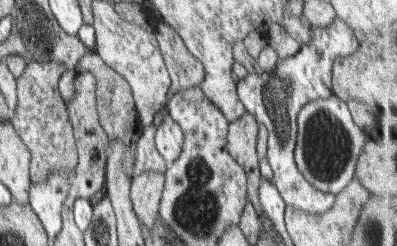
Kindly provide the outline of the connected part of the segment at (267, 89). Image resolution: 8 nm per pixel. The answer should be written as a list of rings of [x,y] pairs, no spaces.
[[[337,16],[328,27],[310,29],[310,43],[288,59],[279,59],[272,73],[250,74],[237,82],[237,93],[248,113],[267,128],[267,159],[273,170],[274,186],[286,206],[308,214],[325,213],[335,201],[335,195],[314,188],[298,170],[294,151],[297,144],[297,116],[312,99],[333,94],[332,65],[336,57],[346,57],[359,49],[361,35]]]

